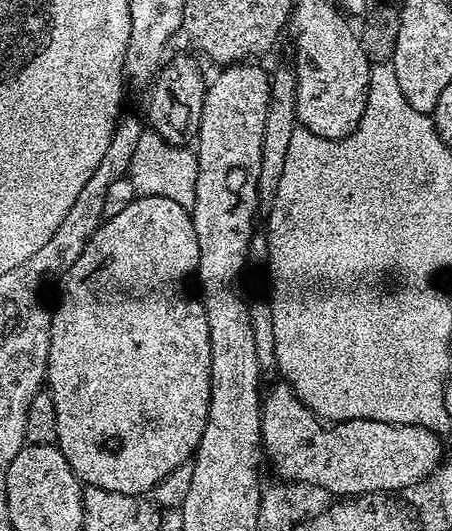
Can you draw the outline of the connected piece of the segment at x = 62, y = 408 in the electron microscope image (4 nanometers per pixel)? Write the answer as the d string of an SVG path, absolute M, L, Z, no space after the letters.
M136 196L125 211L104 220L85 247L81 259L77 259L77 263L73 263L73 267L67 270L62 282L63 298L60 299L59 306L54 306L51 314L51 342L45 385L55 408L58 447L65 455L69 467L73 467L73 471L79 476L80 482L127 496L147 495L168 475L182 470L199 448L211 406L211 340L203 302L198 296L191 297L190 291L187 290L187 280L196 276L198 267L197 231L193 227L189 210L171 199Z

